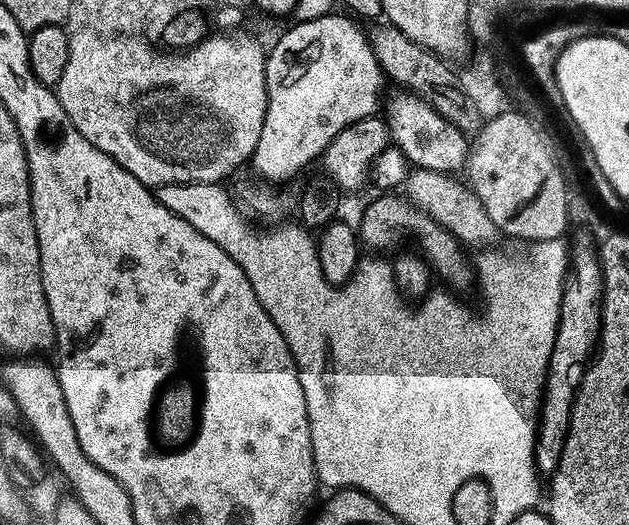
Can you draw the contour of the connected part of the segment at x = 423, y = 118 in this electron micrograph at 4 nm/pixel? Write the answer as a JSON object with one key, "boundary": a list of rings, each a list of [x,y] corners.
{"boundary":[[[398,92],[387,106],[384,121],[389,141],[405,155],[407,163],[417,169],[457,173],[469,159],[467,135],[435,112],[431,106],[409,92]]]}

